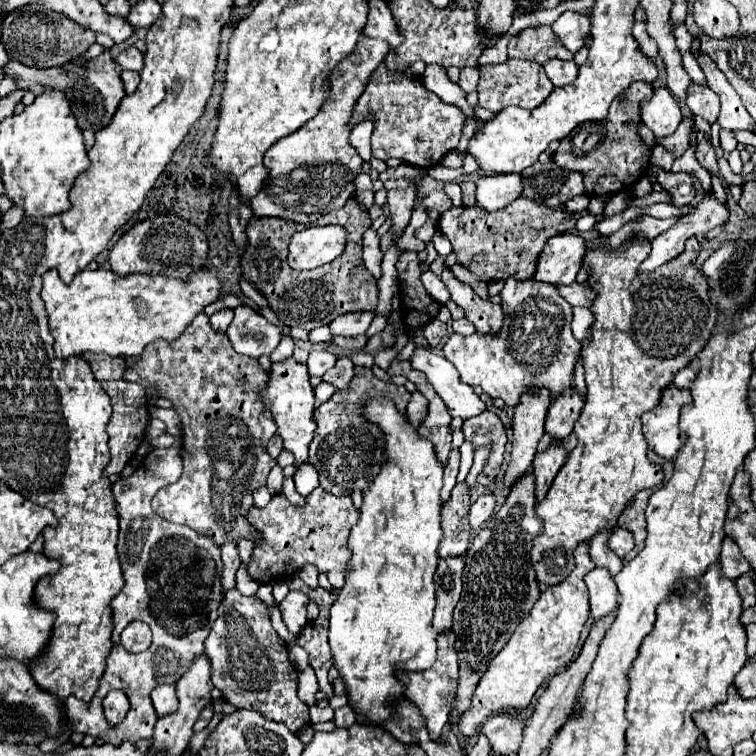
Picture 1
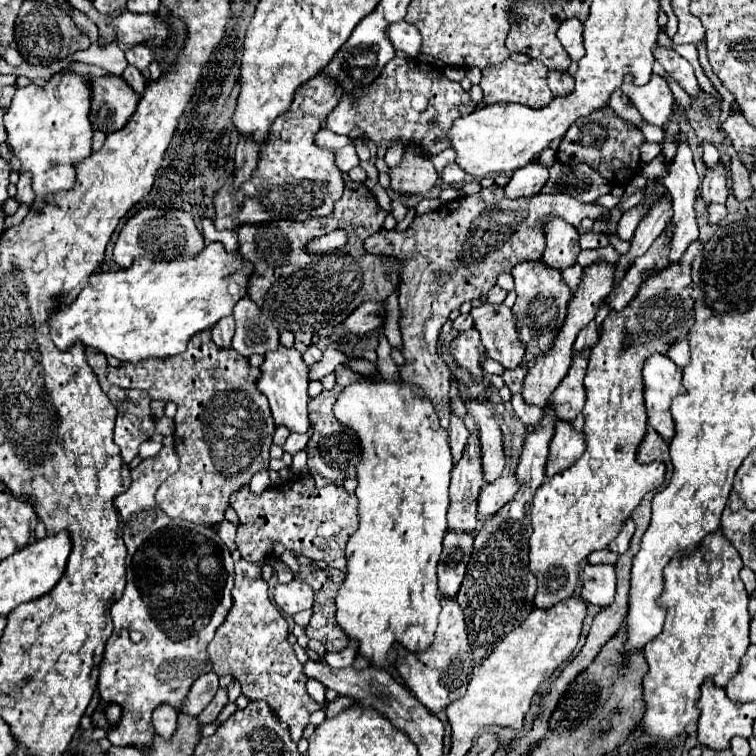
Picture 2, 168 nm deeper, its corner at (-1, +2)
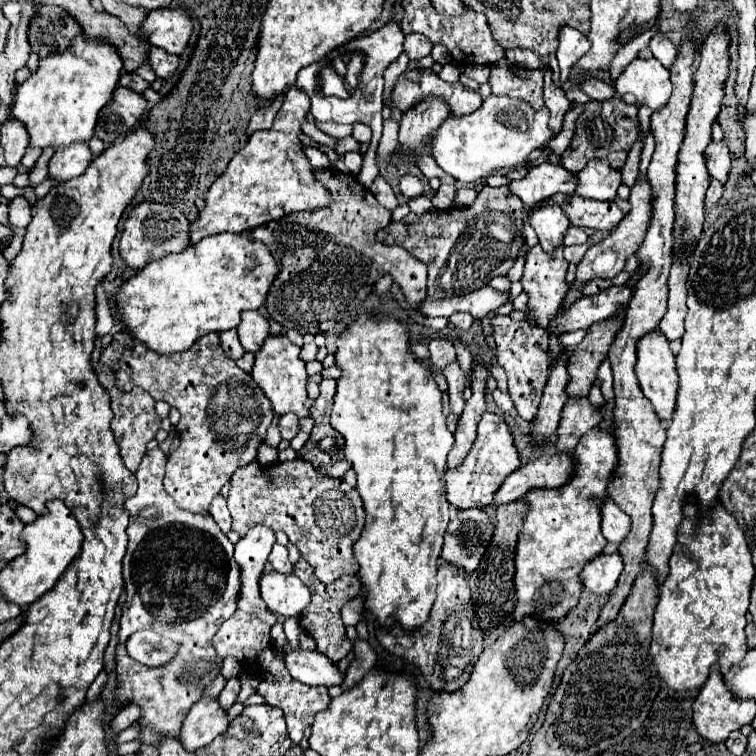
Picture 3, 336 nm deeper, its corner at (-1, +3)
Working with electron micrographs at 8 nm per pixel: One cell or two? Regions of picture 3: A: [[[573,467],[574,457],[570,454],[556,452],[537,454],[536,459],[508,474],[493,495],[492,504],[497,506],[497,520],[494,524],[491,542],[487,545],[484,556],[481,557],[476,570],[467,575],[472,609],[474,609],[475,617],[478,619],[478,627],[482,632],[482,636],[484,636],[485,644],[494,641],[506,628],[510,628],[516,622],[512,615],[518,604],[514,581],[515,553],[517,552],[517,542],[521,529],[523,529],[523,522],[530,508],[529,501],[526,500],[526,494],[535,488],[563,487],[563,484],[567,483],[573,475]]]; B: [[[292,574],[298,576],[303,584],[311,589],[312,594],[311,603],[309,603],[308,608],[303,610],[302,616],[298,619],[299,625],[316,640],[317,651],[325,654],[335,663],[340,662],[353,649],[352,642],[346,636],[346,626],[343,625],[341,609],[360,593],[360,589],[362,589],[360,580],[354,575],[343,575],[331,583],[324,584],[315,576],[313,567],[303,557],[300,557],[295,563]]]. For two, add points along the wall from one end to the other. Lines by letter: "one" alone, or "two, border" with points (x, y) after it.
A: two, border (525, 497), (520, 497), (497, 506)
B: one

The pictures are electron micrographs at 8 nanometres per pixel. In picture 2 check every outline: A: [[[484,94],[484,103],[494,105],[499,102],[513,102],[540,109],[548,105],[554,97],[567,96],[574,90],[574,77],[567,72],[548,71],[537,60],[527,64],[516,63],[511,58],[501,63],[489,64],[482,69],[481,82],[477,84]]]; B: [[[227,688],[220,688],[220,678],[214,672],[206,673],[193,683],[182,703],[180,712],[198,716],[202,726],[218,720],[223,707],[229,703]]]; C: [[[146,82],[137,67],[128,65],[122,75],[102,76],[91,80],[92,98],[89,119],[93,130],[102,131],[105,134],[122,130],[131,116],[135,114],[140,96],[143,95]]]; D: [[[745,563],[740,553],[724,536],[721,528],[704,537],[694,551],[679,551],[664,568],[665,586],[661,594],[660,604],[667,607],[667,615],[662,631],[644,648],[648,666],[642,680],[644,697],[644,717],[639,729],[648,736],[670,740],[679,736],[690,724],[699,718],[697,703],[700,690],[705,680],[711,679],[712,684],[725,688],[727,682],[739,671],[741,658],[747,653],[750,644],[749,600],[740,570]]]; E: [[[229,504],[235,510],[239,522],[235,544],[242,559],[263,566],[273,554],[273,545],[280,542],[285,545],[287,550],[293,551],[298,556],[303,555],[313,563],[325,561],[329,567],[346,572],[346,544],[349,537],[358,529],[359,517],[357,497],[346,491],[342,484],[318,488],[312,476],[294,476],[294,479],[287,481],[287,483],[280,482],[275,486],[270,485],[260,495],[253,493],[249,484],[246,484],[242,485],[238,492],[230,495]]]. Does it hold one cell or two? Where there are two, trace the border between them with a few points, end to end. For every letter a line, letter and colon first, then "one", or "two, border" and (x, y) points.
A: two, border (548, 71), (546, 85), (553, 98)
B: two, border (219, 687), (209, 702), (198, 716)
C: two, border (119, 76), (130, 86), (140, 95)
D: one
E: one

